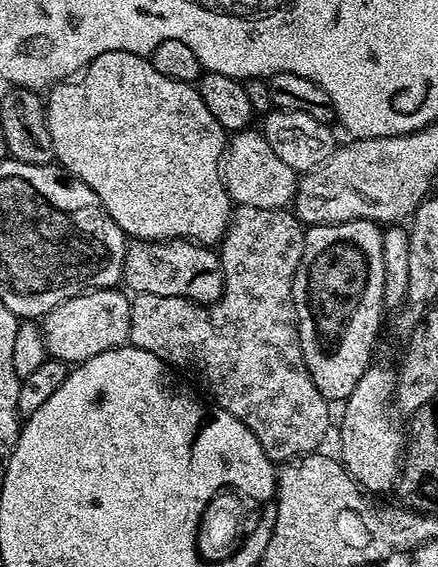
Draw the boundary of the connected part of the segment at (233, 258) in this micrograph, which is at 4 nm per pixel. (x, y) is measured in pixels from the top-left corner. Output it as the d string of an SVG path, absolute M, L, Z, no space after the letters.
M236 206L223 242L217 247L223 266L223 296L213 304L204 305L185 297L157 297L157 293L145 293L131 299L129 313L130 346L153 353L153 357L176 372L192 371L215 398L212 399L214 406L233 413L237 421L244 423L276 465L318 452L327 430L333 427L328 400L309 377L295 316L291 286L303 256L304 234L304 224L290 210Z

